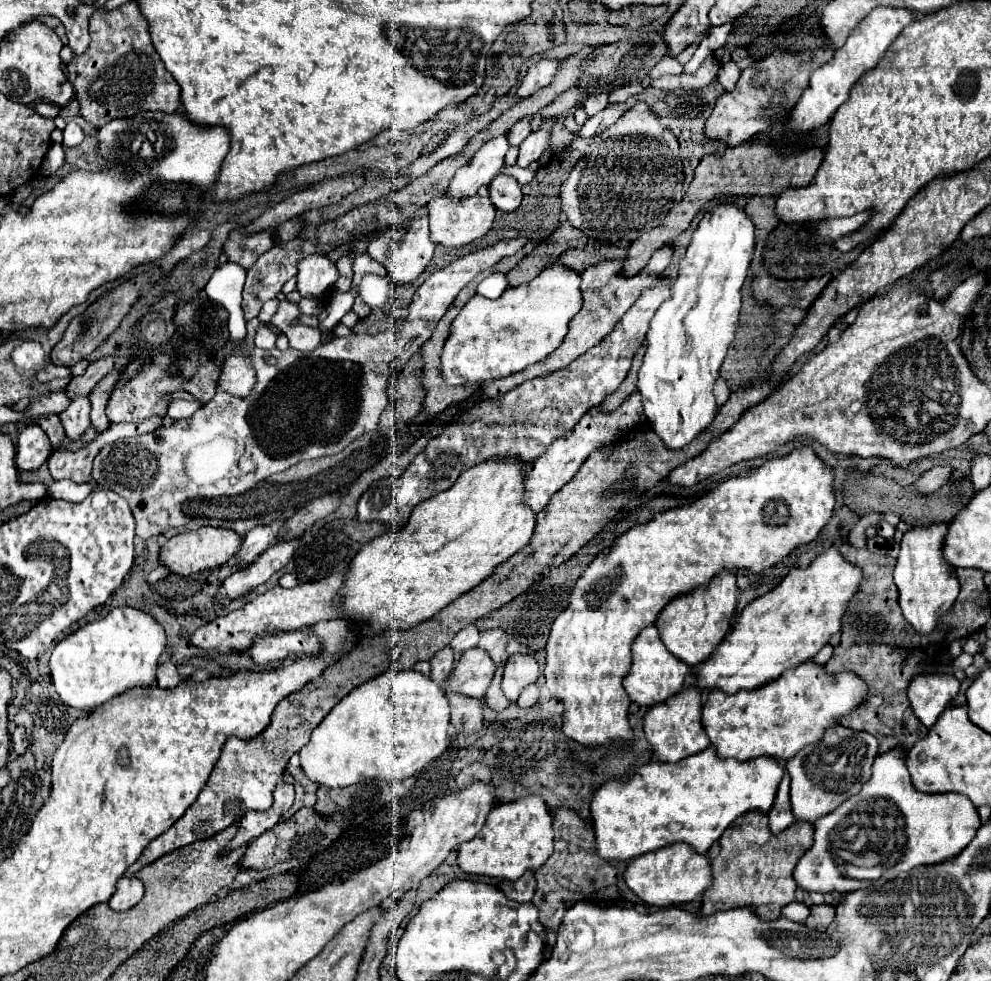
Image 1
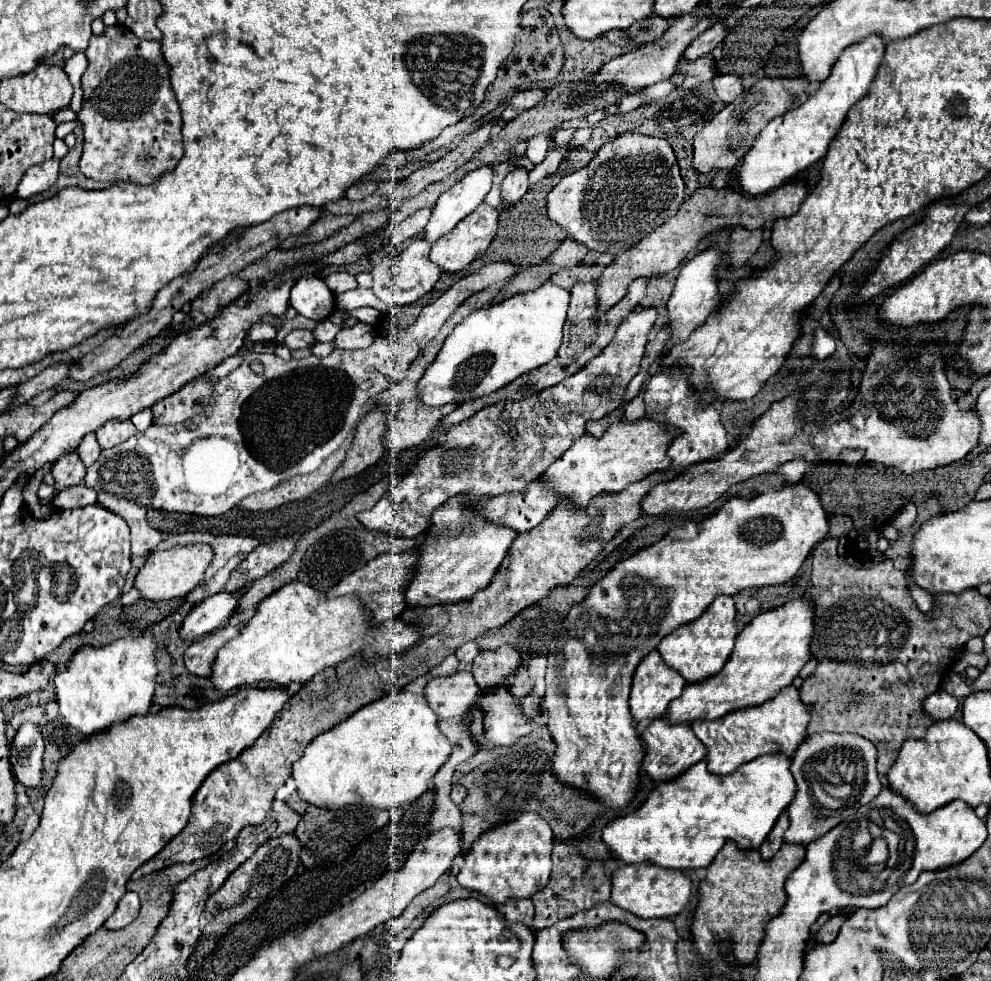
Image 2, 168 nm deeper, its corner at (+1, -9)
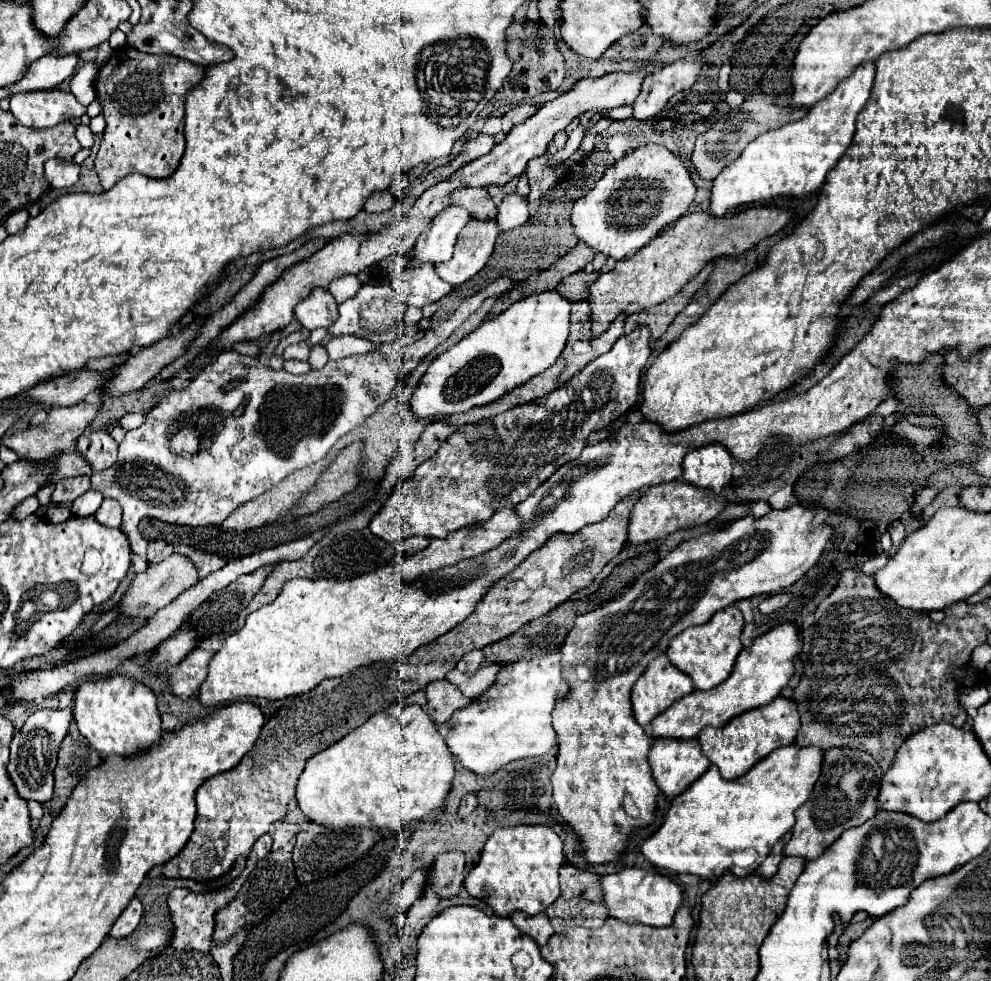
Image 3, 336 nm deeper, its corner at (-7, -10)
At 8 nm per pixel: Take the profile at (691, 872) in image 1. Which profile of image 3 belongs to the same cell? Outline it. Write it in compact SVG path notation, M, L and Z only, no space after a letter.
M623 869L601 879L601 899L609 909L609 917L623 923L643 923L651 927L665 927L673 923L675 911L681 905L681 889L667 877L647 873L643 869Z

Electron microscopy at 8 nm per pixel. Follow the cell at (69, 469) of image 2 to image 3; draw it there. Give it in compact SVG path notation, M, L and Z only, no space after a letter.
M73 477L73 479L65 479L61 483L55 485L55 493L53 493L53 503L71 503L75 501L79 495L87 493L91 489L89 477Z

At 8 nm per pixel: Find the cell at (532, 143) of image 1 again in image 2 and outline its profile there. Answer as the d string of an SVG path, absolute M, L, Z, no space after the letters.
M515 168L507 174L507 178L503 180L503 192L501 198L509 204L517 204L521 200L521 196L527 192L529 188L529 180L527 180L527 168Z

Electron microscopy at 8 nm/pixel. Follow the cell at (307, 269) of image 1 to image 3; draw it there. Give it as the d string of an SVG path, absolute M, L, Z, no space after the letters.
M315 291L309 295L309 299L301 301L295 307L295 319L307 331L313 331L317 327L327 329L337 321L337 317L337 303L329 291Z

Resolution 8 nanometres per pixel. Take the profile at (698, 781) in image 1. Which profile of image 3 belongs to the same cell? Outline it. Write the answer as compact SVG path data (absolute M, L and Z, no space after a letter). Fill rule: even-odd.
M787 745L775 749L747 775L735 781L725 781L717 767L709 767L683 795L673 799L665 823L641 845L641 853L655 867L673 873L719 879L729 871L735 877L747 877L763 863L771 847L793 827L793 813L809 799L813 785L821 775L821 763L821 747ZM747 847L753 847L759 857L749 867L737 867L733 863L733 853Z

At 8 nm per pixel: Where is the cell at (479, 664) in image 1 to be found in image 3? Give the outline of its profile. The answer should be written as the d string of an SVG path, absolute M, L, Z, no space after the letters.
M447 679L429 683L425 689L425 697L427 697L427 713L435 725L449 721L449 715L453 715L453 711L471 703L471 699L467 699Z

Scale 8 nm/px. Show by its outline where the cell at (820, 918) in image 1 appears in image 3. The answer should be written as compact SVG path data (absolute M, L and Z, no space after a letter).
M867 919L867 921L863 921L863 923L851 923L851 925L843 931L843 935L839 937L839 945L837 945L837 951L839 951L841 957L847 955L849 945L851 945L871 923L873 923L873 919Z

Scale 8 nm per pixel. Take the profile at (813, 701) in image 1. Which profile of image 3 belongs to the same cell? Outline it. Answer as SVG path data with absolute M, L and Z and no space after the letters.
M775 697L769 705L745 711L743 715L731 719L727 725L719 729L705 727L699 733L697 741L701 745L703 755L719 769L719 773L727 781L731 781L745 775L755 763L765 759L773 749L793 743L797 735L797 727L801 727L801 723L799 723L795 703L785 697Z

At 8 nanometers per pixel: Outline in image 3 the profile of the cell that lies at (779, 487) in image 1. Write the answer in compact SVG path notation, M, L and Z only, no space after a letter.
M799 503L783 511L769 511L761 519L747 515L723 531L705 533L681 543L653 569L637 577L625 595L575 619L575 625L561 649L569 695L557 703L557 711L553 713L559 751L551 783L557 811L579 837L581 851L589 865L615 863L623 855L631 833L641 827L649 827L655 821L659 789L655 787L651 767L647 763L651 737L631 713L631 687L641 677L649 661L663 655L669 641L687 627L707 623L715 611L741 599L775 595L791 587L817 563L831 533L833 529L829 525L813 525L813 511Z

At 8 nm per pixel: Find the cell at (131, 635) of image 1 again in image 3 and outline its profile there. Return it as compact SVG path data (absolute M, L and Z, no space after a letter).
M115 675L111 679L87 681L75 691L75 723L81 735L93 749L99 751L103 759L107 755L131 757L137 753L145 753L153 745L159 745L163 735L155 699L157 697L149 687L121 675Z

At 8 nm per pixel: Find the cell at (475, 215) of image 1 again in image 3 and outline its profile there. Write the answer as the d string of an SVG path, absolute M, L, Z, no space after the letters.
M471 219L457 237L453 257L445 263L435 265L437 275L451 287L457 287L477 275L485 267L497 235L499 231L495 221Z

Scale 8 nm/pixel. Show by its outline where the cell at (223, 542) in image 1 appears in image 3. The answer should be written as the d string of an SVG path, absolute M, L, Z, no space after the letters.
M169 555L165 561L147 567L147 571L137 573L131 581L129 589L119 601L119 615L123 617L151 617L161 607L165 607L169 601L173 601L177 595L181 595L189 585L195 585L199 581L197 569L191 565L191 561L183 555Z

